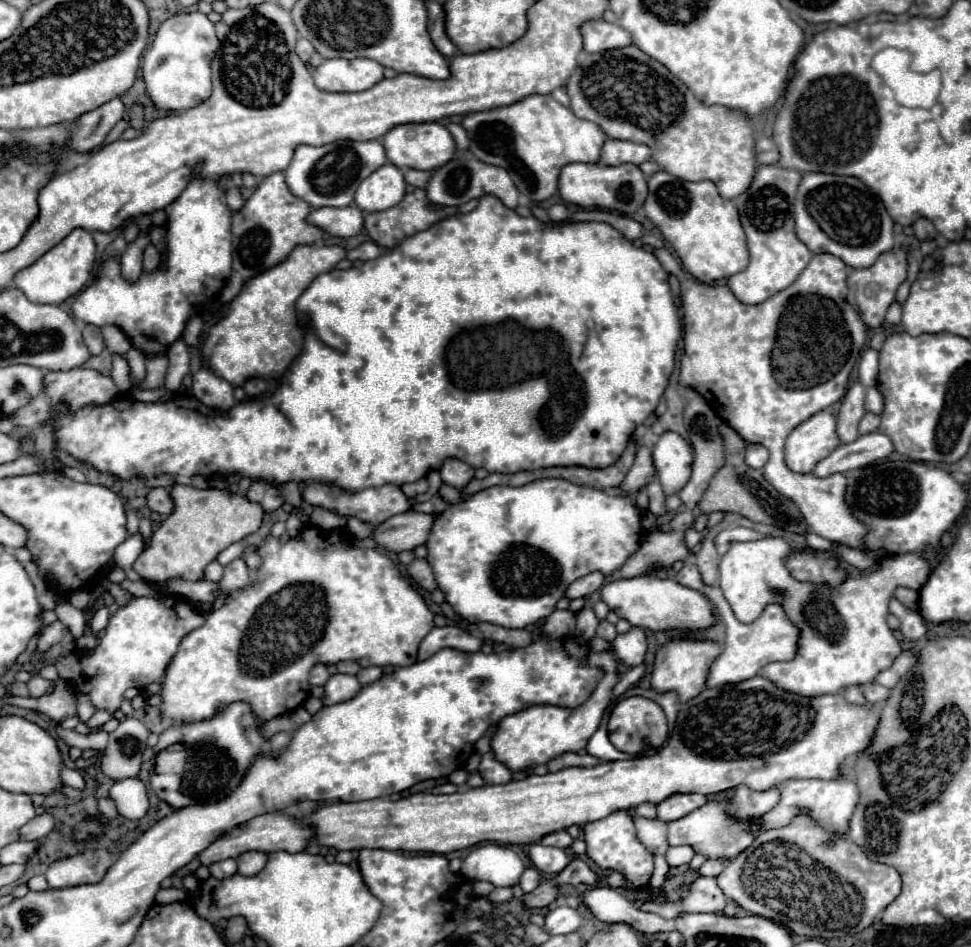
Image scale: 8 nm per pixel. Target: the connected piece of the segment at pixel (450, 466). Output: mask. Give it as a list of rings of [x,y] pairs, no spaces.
[[[446,460],[444,466],[440,468],[440,476],[442,476],[444,484],[448,484],[456,490],[464,490],[468,486],[468,482],[474,478],[474,468],[460,460]]]

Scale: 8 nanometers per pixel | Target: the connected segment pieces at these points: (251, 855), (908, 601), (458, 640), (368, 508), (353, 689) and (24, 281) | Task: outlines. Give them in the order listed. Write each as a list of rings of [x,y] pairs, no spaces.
[[[244,852],[242,856],[236,858],[238,862],[238,874],[242,876],[254,876],[266,866],[268,856],[264,852]]]
[[[896,588],[896,592],[894,592],[894,596],[906,606],[906,608],[912,608],[912,610],[916,610],[918,606],[918,592],[916,590],[910,590],[910,588]]]
[[[452,624],[452,626],[444,626],[444,628],[434,628],[422,640],[420,650],[418,650],[418,660],[428,660],[442,648],[456,648],[456,650],[472,654],[472,652],[480,652],[482,646],[484,646],[482,638],[476,638],[470,632],[466,632],[464,628]]]
[[[390,484],[382,486],[382,488],[366,488],[366,490],[356,492],[356,494],[346,494],[346,492],[340,492],[338,488],[328,486],[324,490],[304,490],[302,496],[312,506],[322,506],[324,510],[330,510],[330,512],[334,512],[338,516],[346,516],[346,518],[354,516],[360,522],[366,522],[372,526],[378,526],[396,514],[404,514],[404,512],[412,510],[412,506],[410,506],[408,498],[402,494],[402,490],[398,486],[390,486]]]
[[[334,674],[324,684],[322,704],[330,706],[330,704],[338,704],[338,702],[344,702],[344,700],[350,700],[358,690],[360,690],[360,682],[358,682],[356,676]]]
[[[74,230],[70,232],[60,244],[56,244],[52,250],[48,250],[42,258],[38,258],[32,266],[20,270],[14,278],[12,284],[16,288],[20,288],[26,298],[30,298],[30,302],[38,302],[38,304],[60,304],[66,298],[78,294],[92,272],[96,260],[96,244],[90,232],[86,230]]]

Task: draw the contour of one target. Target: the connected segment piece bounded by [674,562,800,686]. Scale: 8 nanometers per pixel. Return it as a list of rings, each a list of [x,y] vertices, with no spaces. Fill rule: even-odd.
[[[692,562],[684,564],[684,568],[680,572],[676,572],[674,578],[684,586],[702,592],[714,604],[714,608],[718,610],[718,614],[726,626],[724,652],[714,660],[714,666],[710,666],[710,678],[708,678],[706,686],[722,686],[722,684],[730,684],[730,682],[736,684],[736,682],[754,678],[770,662],[794,660],[798,646],[800,646],[800,626],[788,618],[786,610],[780,604],[768,604],[754,622],[744,624],[734,618],[734,612],[732,612],[730,604],[724,600],[722,590],[718,586],[710,586],[702,580],[696,564],[692,564]]]

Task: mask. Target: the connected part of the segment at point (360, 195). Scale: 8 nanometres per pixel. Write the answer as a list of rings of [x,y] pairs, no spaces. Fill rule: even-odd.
[[[394,164],[380,166],[356,190],[354,202],[364,212],[378,212],[394,208],[406,194],[406,180]]]

